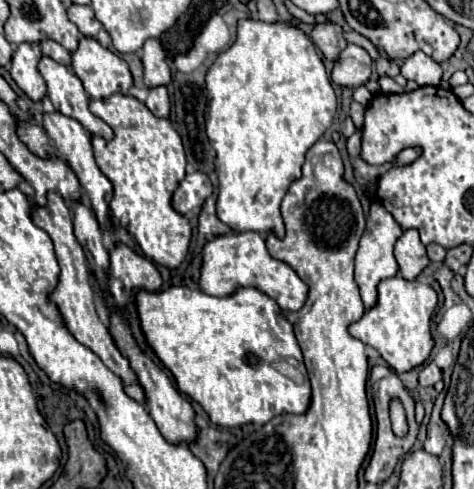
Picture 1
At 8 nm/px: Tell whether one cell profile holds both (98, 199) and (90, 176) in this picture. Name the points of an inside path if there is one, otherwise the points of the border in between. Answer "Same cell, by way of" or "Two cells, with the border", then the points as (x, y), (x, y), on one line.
Same cell, by way of (97, 192)

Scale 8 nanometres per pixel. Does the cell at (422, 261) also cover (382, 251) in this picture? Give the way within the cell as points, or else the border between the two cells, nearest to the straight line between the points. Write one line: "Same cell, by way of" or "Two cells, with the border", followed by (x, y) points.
Two cells, with the border (399, 275), (399, 266), (396, 262), (396, 259), (394, 258), (393, 249), (395, 243), (398, 241), (398, 238), (402, 236), (403, 231)

